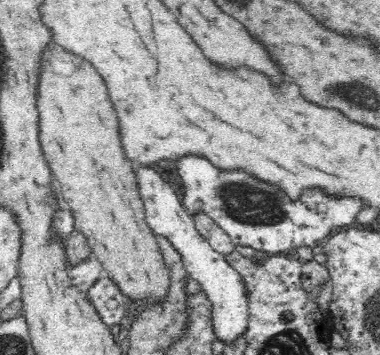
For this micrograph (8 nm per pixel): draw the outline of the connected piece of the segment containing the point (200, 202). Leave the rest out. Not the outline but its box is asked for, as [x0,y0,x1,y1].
[177,154,363,256]

